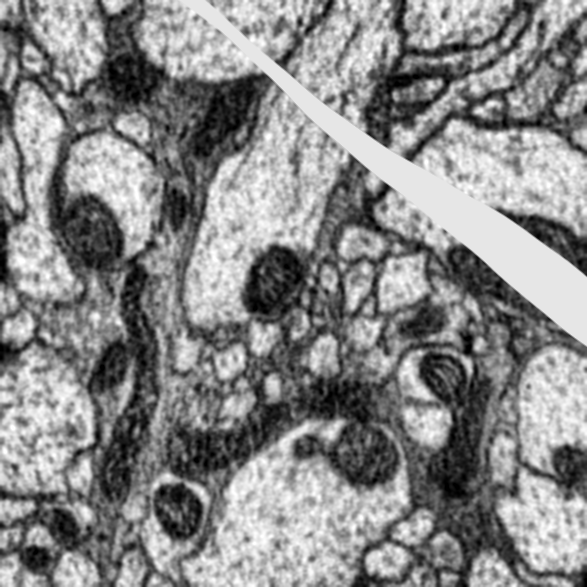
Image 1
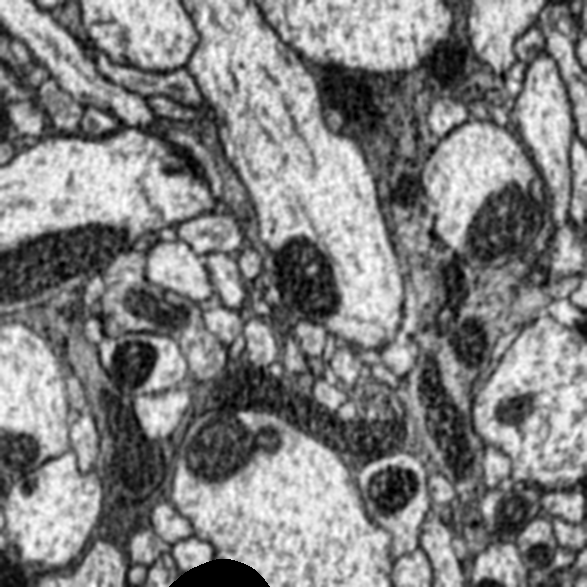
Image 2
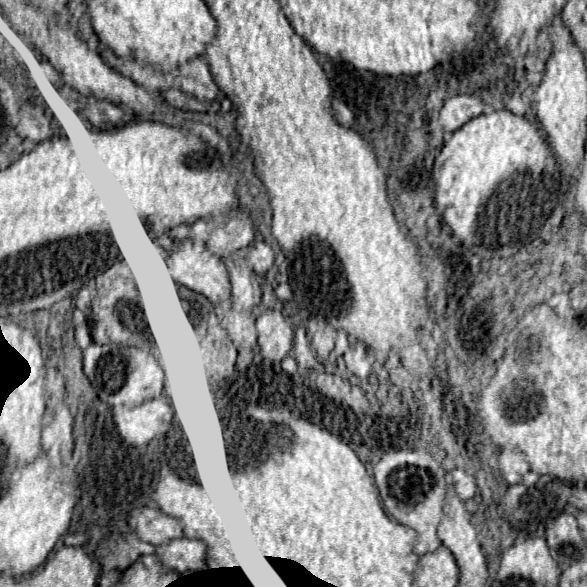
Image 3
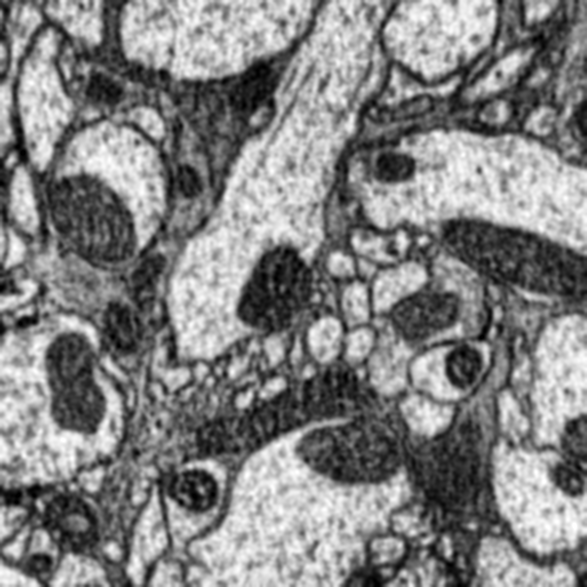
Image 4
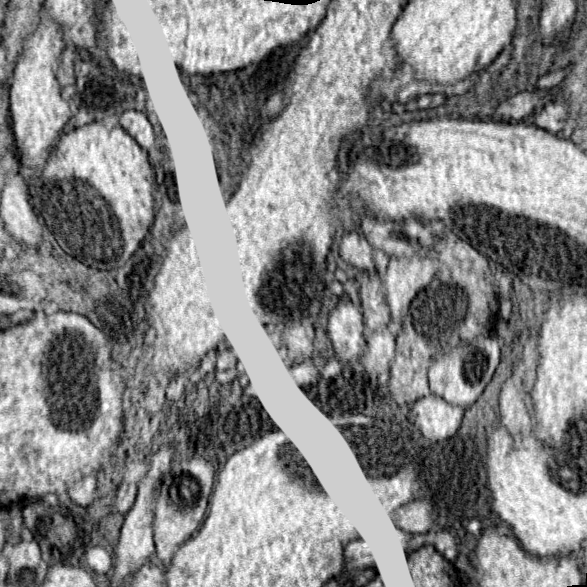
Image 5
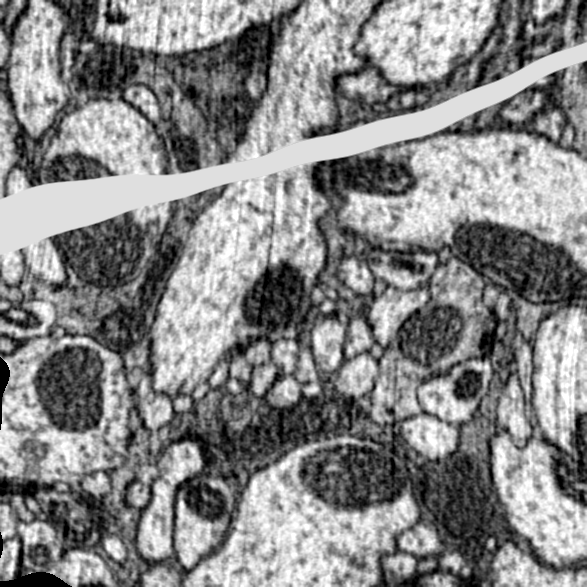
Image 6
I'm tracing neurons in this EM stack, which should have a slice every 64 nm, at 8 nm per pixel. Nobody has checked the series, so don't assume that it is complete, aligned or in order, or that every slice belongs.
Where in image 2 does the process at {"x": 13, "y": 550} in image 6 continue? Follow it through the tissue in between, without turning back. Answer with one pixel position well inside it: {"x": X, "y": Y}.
{"x": 570, "y": 538}

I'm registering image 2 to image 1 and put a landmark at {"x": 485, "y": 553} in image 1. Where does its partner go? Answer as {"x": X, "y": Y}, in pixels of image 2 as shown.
{"x": 108, "y": 548}

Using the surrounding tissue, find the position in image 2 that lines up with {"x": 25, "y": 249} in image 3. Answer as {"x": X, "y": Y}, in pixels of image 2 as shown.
{"x": 24, "y": 240}

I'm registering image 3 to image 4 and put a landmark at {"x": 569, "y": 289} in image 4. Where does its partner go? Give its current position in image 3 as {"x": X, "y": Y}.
{"x": 7, "y": 294}

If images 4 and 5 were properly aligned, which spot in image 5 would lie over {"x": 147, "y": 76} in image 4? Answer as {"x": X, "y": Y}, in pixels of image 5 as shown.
{"x": 136, "y": 80}

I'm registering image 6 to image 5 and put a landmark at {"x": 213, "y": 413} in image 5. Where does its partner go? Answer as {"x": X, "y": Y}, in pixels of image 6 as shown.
{"x": 227, "y": 427}

